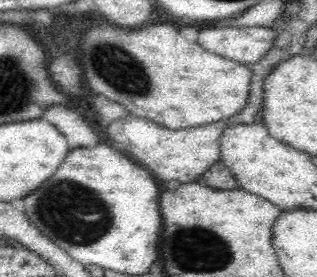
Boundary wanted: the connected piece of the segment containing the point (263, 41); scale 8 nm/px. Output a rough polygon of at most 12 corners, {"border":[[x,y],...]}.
{"border":[[263,26],[205,28],[197,42],[209,52],[247,66],[276,38]]}

